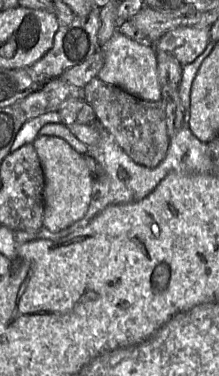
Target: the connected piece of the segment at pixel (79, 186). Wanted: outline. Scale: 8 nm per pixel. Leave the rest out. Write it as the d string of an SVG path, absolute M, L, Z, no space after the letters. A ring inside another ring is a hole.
M39 135L32 145L37 152L45 179L43 226L51 232L57 232L83 218L90 203L93 179L84 156L62 138Z

